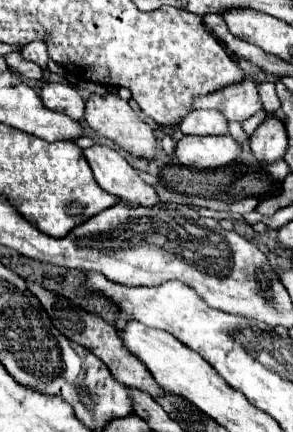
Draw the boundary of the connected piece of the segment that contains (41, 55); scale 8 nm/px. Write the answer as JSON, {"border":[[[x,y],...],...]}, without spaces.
{"border":[[[34,40],[34,42],[26,44],[26,46],[22,48],[22,54],[24,54],[24,58],[28,58],[28,60],[36,62],[38,66],[42,66],[42,70],[48,68],[48,60],[50,60],[50,58],[48,58],[46,44],[44,44],[42,40]]]}

